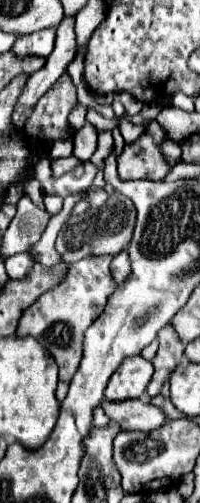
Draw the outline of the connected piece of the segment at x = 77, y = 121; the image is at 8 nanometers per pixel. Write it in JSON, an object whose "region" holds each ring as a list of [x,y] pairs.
{"region":[[[77,102],[75,108],[71,110],[71,114],[69,114],[69,124],[71,124],[75,130],[77,130],[79,126],[83,126],[83,122],[85,122],[85,112],[87,112],[87,110],[85,110],[85,106],[83,106],[81,102]]]}

